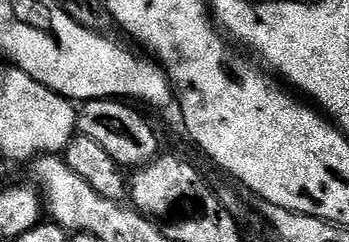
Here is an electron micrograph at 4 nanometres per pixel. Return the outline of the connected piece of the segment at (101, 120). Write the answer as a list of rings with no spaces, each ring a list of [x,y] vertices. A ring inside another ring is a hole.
[[[120,98],[110,100],[85,100],[76,113],[76,131],[79,135],[98,142],[114,162],[124,170],[137,170],[156,159],[161,151],[156,132],[144,121],[140,112],[135,112],[131,103]]]

